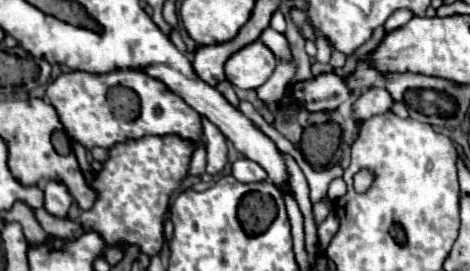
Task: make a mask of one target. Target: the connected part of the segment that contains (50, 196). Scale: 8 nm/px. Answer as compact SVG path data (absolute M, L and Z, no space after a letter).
M48 181L44 185L44 207L48 213L66 217L72 201L74 199L70 197L70 191L66 189L66 185L62 185L62 181Z

